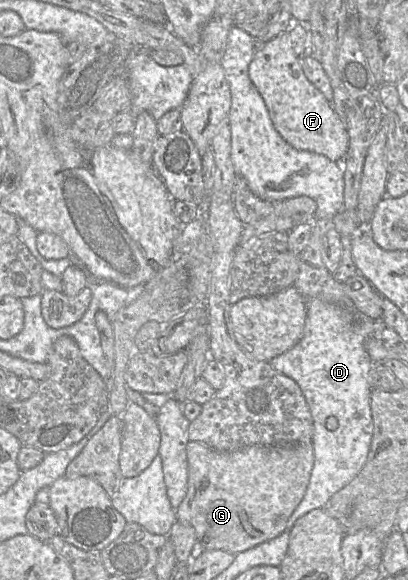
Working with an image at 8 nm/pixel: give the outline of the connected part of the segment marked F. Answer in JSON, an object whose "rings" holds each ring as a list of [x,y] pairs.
{"rings":[[[288,30],[258,47],[249,65],[248,74],[264,99],[275,129],[288,144],[298,150],[323,155],[334,162],[343,161],[349,148],[347,130],[331,102],[305,76],[300,56],[295,53],[292,47]]]}

